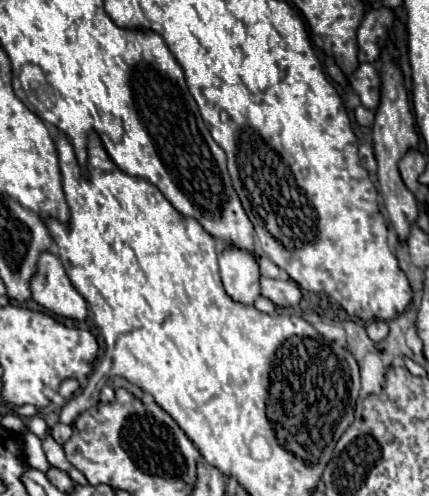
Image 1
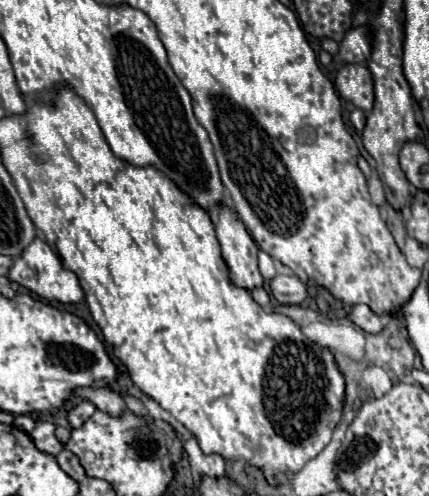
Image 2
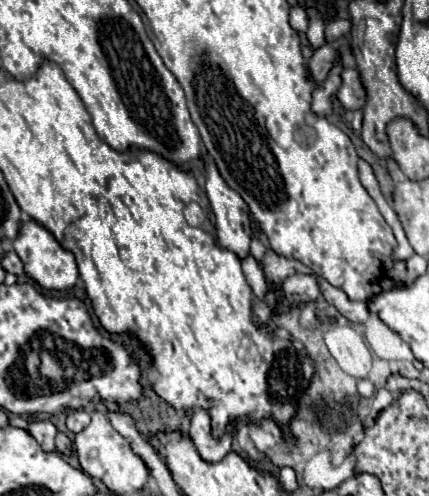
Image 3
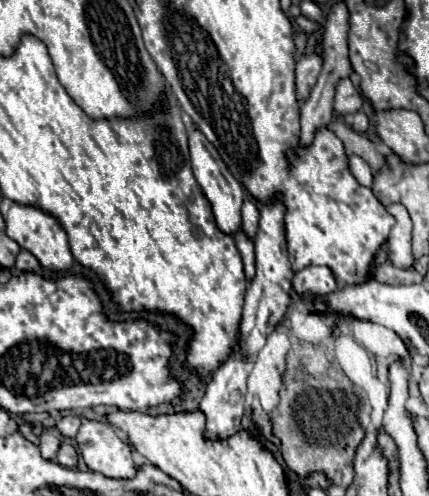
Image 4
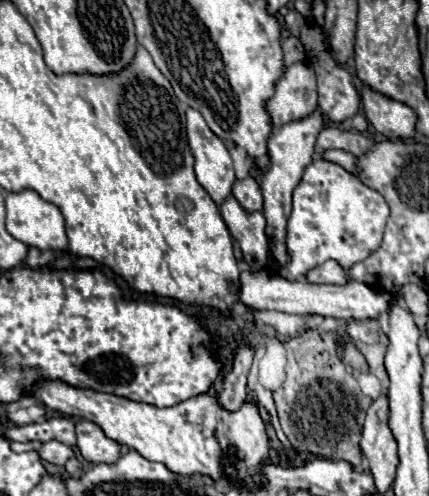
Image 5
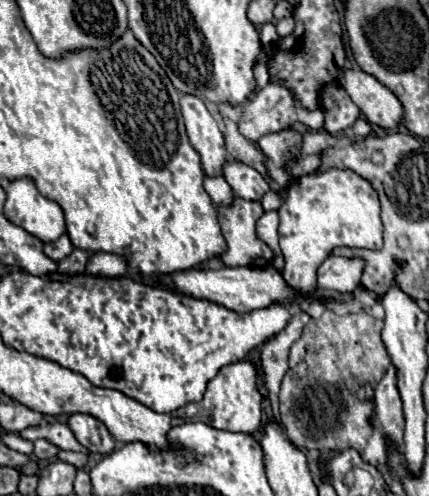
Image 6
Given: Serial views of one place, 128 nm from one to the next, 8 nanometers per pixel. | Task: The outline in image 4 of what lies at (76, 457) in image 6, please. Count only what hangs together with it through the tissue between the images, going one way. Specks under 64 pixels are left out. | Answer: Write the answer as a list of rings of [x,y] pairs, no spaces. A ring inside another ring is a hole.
[[[52,430],[42,432],[42,436],[40,436],[40,452],[42,452],[42,456],[46,460],[54,460],[56,452],[60,448],[60,442],[62,442],[60,436],[56,436]]]

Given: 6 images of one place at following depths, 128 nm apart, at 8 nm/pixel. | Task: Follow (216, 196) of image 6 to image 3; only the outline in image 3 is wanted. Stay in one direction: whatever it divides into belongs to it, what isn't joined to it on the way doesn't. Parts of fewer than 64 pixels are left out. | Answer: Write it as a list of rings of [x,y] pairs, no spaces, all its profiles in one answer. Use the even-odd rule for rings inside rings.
[[[254,256],[242,258],[242,270],[244,270],[244,276],[246,276],[248,284],[252,286],[256,298],[264,296],[264,292],[266,292],[266,278],[264,278],[264,272],[262,272],[260,264],[256,262],[256,258]]]

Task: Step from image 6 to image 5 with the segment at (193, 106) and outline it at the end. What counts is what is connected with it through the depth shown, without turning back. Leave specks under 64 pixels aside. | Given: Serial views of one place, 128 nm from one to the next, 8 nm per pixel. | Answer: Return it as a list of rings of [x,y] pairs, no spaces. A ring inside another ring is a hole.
[[[196,108],[186,110],[186,120],[188,144],[196,158],[196,178],[216,202],[220,196],[232,194],[232,180],[236,180],[228,148],[208,128],[206,120]]]

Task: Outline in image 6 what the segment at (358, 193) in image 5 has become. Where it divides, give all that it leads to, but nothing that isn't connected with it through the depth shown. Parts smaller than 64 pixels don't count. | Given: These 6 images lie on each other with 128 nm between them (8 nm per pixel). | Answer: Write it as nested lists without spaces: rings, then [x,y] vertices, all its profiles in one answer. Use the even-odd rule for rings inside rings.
[[[332,168],[322,174],[308,174],[302,176],[300,182],[288,188],[288,204],[282,204],[280,210],[280,250],[284,256],[284,270],[282,278],[290,288],[294,288],[300,296],[310,294],[316,284],[316,270],[318,266],[332,254],[336,246],[350,246],[350,248],[368,248],[378,250],[382,244],[382,220],[380,220],[380,200],[378,192],[374,190],[368,180],[358,176],[352,170],[338,170]]]

